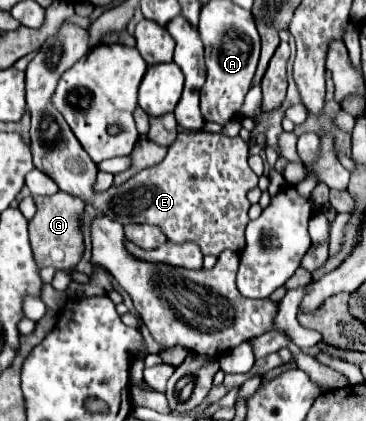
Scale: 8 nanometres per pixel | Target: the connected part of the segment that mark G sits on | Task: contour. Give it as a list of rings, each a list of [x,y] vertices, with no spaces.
[[[57,192],[53,196],[33,196],[33,198],[37,204],[37,214],[29,222],[29,240],[37,266],[39,268],[53,266],[57,270],[75,268],[85,250],[83,230],[81,230],[85,202],[69,196],[67,192]]]

